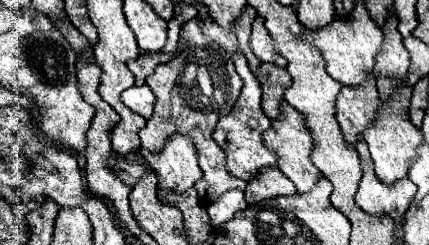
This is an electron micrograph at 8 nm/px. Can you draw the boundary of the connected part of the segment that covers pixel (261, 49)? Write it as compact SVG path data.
M255 17L253 25L251 25L251 49L253 53L261 59L261 61L267 61L267 63L273 63L277 67L287 67L287 61L283 55L279 55L273 47L273 39L269 35L269 31L265 29L265 21L263 17Z

